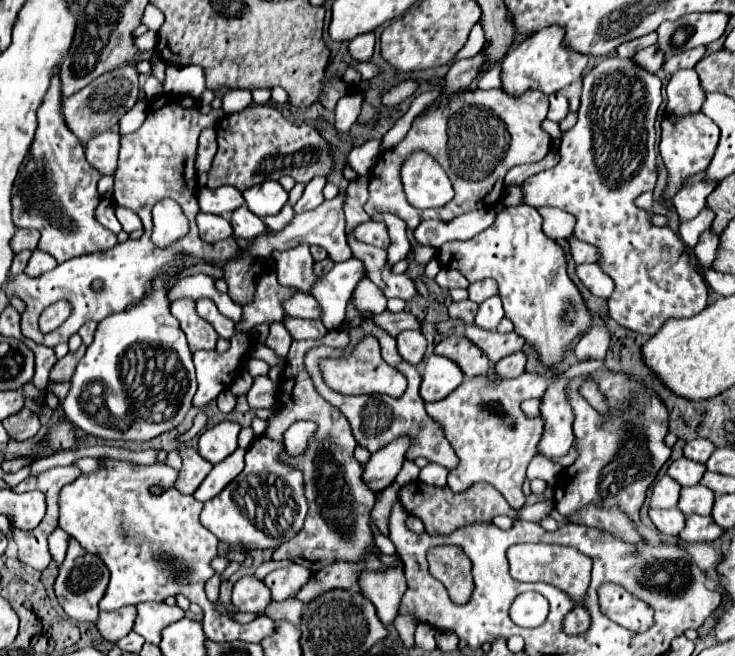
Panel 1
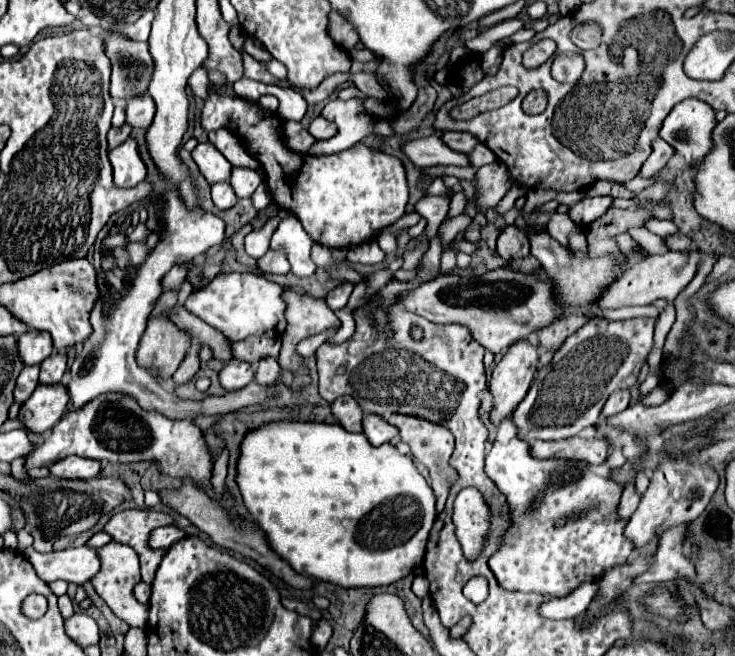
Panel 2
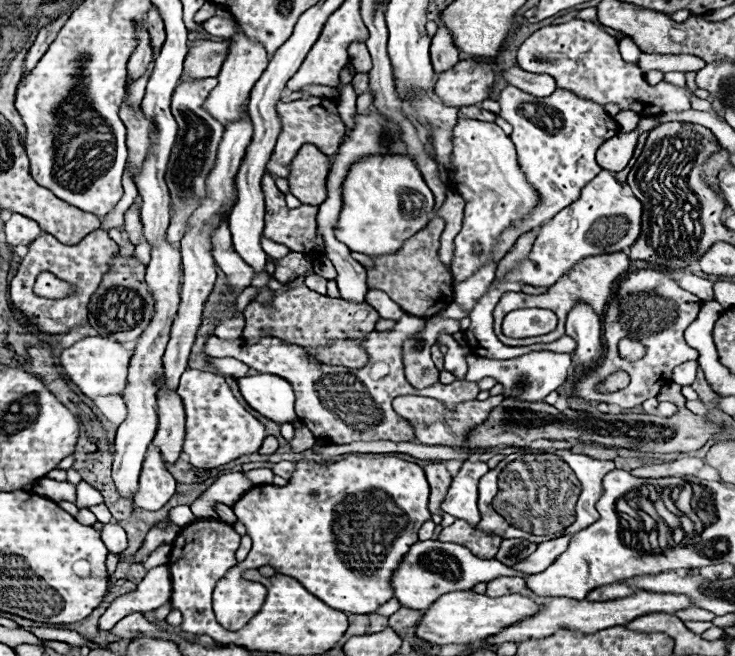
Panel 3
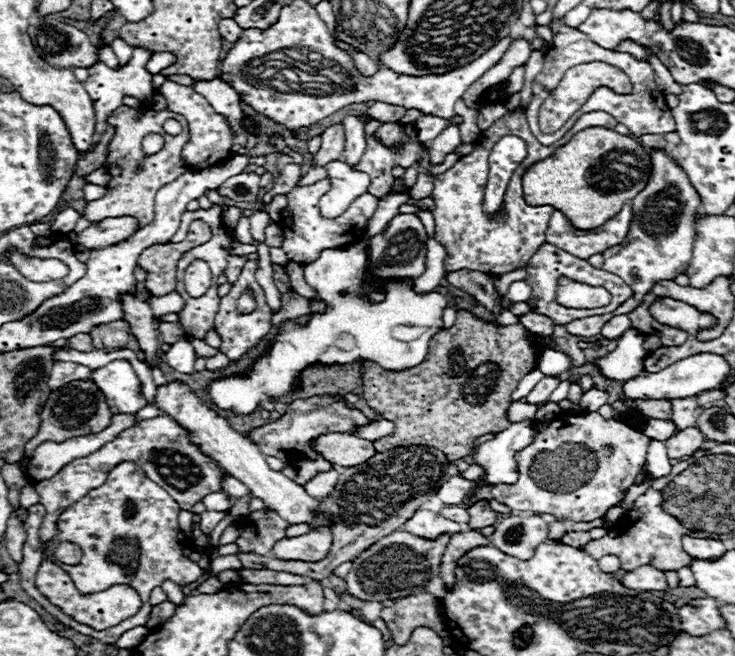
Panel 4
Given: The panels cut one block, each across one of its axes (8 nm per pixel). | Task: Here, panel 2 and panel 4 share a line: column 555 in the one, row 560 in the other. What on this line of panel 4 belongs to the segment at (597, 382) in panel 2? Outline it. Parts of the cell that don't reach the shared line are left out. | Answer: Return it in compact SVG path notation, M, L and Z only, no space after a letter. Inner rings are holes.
M396 530L370 548L366 548L356 560L352 570L348 572L346 580L346 592L360 598L360 600L394 600L400 596L410 596L416 592L422 592L428 580L440 576L440 558L450 542L452 534L444 532L436 540L426 540L414 534L408 534L404 530ZM416 558L416 560L414 560ZM422 562L422 566L420 566ZM416 568L416 570L414 570ZM418 572L418 574L412 574Z

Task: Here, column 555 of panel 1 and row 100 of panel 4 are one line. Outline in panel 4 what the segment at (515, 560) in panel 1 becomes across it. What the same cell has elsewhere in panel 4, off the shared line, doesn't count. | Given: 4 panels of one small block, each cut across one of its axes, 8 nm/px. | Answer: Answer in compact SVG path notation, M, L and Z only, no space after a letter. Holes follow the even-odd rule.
M606 62L578 64L578 66L570 68L570 70L562 76L560 84L556 86L556 90L554 90L554 92L548 96L548 100L544 100L544 104L540 106L540 114L538 114L540 130L546 132L546 134L552 134L552 132L556 132L558 128L562 128L564 122L566 122L576 110L580 110L580 106L584 104L584 100L588 100L588 96L590 96L590 94L594 92L594 88L598 88L598 86L608 86L608 88L612 88L614 92L620 92L620 94L622 94L622 92L632 92L632 84L630 84L628 76L626 76L622 70L618 70L618 68L614 68L614 66L606 64Z

